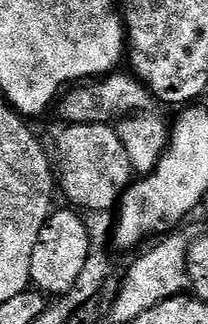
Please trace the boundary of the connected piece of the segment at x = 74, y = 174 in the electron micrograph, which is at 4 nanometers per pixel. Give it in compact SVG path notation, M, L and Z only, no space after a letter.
M91 122L90 124L69 125L64 134L64 164L68 168L64 178L62 174L62 188L68 192L68 198L77 207L85 206L88 210L108 210L117 205L124 196L124 191L134 181L134 167L126 148L120 139L120 131L115 125L106 122Z

